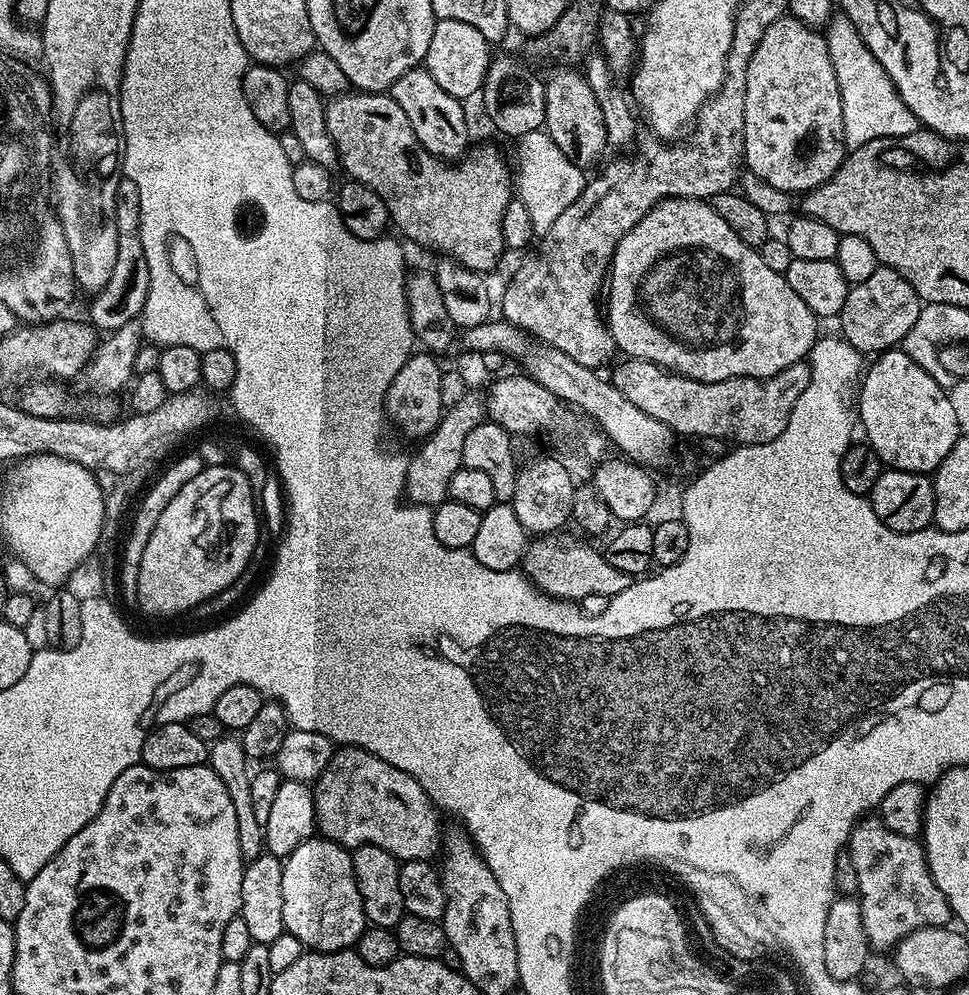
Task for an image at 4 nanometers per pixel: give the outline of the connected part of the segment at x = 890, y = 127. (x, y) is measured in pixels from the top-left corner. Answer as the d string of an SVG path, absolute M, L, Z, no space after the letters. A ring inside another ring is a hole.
M843 14L833 15L826 25L826 39L830 50L830 62L834 62L834 72L838 78L838 88L842 94L842 130L844 142L849 149L866 146L874 138L902 138L914 134L921 127L917 116L902 102L890 74L870 54L864 39L858 34L854 22Z

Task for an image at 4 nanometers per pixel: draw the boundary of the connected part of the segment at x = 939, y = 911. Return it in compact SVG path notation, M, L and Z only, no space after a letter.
M864 818L848 837L846 851L857 874L862 926L866 926L869 949L895 949L906 934L919 928L939 928L953 919L952 908L930 874L923 843L917 837L894 834L878 818Z

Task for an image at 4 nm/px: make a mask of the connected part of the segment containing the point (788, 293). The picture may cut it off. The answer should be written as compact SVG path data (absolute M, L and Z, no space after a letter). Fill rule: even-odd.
M673 196L655 204L638 222L638 226L634 226L634 230L630 230L618 242L612 267L608 269L606 277L606 296L607 292L606 327L612 333L612 340L617 349L621 353L624 351L625 357L633 360L649 360L660 364L669 372L676 372L679 376L689 376L702 382L722 382L726 378L735 376L753 376L754 378L773 376L778 374L778 370L786 370L786 366L801 363L812 351L818 339L818 331L816 332L818 318L810 310L810 306L806 306L806 302L802 302L802 298L798 298L798 294L790 290L790 282L786 282L784 273L770 270L770 266L762 262L759 251L742 242L742 238L738 238L738 234L734 234L734 230L726 226L725 220L718 218L711 203L703 200L687 200ZM736 300L740 300L740 328L736 328Z

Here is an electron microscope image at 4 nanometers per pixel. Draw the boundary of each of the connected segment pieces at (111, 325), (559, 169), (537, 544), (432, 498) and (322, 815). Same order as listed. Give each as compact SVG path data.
M127 178L121 179L114 198L114 226L118 230L118 259L114 261L114 274L110 274L110 282L106 282L102 291L91 297L90 323L104 334L118 330L143 313L150 286L150 270L146 266L146 254L142 250L140 237L140 195L138 186L134 186L134 182Z
M547 131L531 132L519 137L516 148L516 160L520 169L514 172L514 188L518 198L526 202L530 210L530 219L534 221L537 237L542 237L554 226L554 221L565 212L566 206L574 203L582 194L586 183L581 165L575 164L548 137Z
M540 534L527 545L522 559L522 571L534 587L553 600L578 602L589 594L606 594L613 597L626 590L630 577L622 570L610 566L603 551L595 552L588 544L579 544L565 534Z
M468 390L465 397L462 398L457 405L452 406L445 411L440 417L440 425L432 431L432 435L423 441L424 444L413 455L408 462L408 473L404 479L404 491L407 499L414 504L423 504L425 506L435 506L443 504L448 499L448 491L450 490L450 478L454 478L454 474L458 474L458 470L464 467L464 459L462 458L462 446L466 442L466 438L470 435L470 430L474 430L474 426L485 423L486 420L486 404L483 399L480 400L475 396L474 391Z
M340 746L333 751L330 766L315 781L314 795L316 798L316 826L319 835L333 844L339 844L351 850L363 844L382 846L391 856L403 862L405 860L433 859L432 855L439 853L442 848L442 831L438 809L425 792L421 784L408 772L390 766L382 758L370 754L361 748Z

